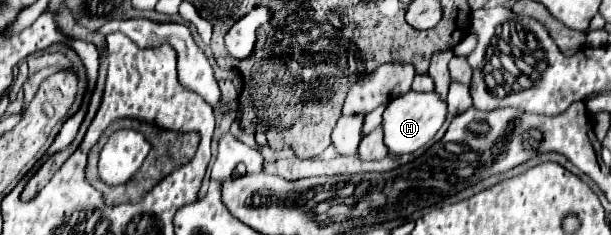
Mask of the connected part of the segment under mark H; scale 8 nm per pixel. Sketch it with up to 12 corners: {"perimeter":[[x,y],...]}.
{"perimeter":[[409,91],[383,113],[391,155],[429,143],[447,117],[437,93]]}

